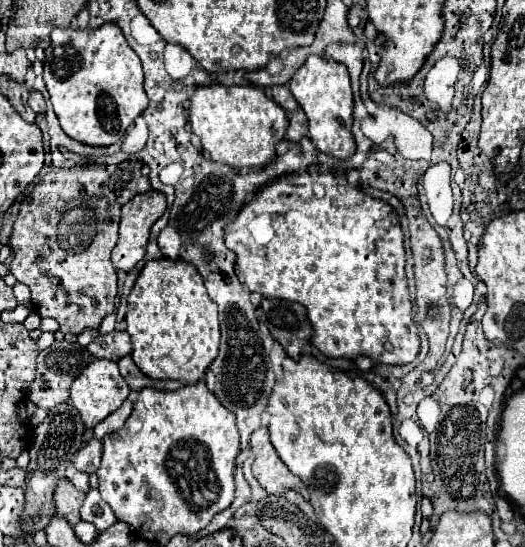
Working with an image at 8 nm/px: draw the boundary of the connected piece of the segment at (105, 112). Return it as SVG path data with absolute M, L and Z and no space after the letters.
M103 24L101 28L57 28L51 34L51 46L45 50L45 84L49 90L49 100L55 108L59 124L67 136L89 146L109 146L115 144L125 130L135 122L139 114L149 106L143 88L143 68L139 56L127 44L123 32L115 24Z

